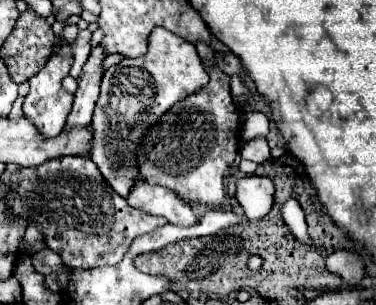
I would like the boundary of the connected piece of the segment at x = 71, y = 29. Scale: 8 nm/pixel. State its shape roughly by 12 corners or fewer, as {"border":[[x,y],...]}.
{"border":[[66,24],[28,78],[24,114],[46,138],[62,132],[74,94],[62,88],[78,26]]}

